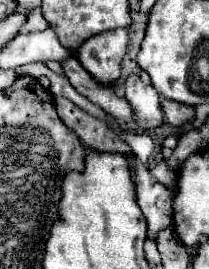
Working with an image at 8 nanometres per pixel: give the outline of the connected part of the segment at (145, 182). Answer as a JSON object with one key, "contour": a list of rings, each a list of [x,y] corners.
{"contour":[[[147,166],[137,168],[137,182],[135,182],[135,192],[137,192],[137,204],[147,220],[147,232],[149,238],[153,238],[159,230],[167,228],[173,222],[173,208],[171,208],[171,192],[157,182]]]}

